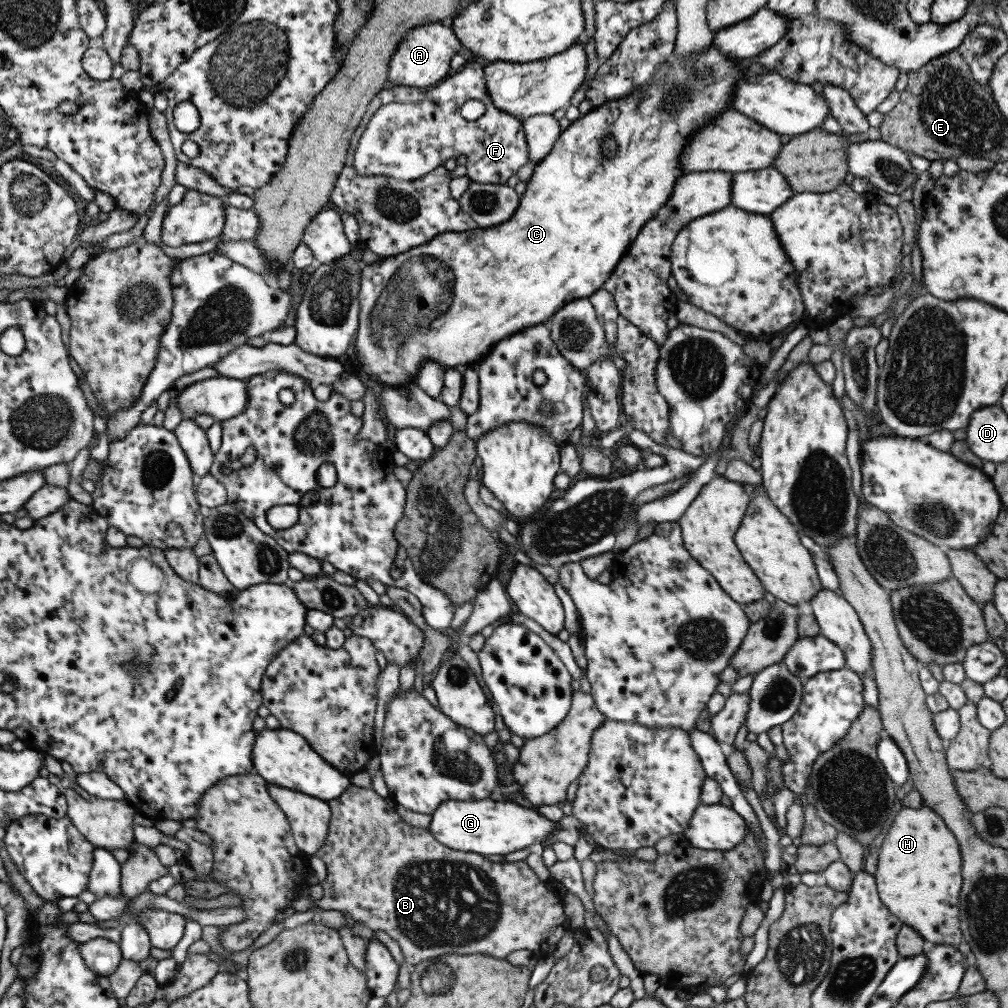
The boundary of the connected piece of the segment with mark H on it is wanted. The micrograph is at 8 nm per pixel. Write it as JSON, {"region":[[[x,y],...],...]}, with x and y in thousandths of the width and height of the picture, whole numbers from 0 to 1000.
{"region":[[[915,800],[910,803],[895,801],[884,813],[884,821],[870,840],[869,863],[865,867],[872,893],[879,902],[892,911],[896,918],[904,920],[920,935],[942,937],[949,940],[953,933],[950,912],[950,887],[953,881],[953,859],[951,859],[951,841],[945,827],[928,805]]]}

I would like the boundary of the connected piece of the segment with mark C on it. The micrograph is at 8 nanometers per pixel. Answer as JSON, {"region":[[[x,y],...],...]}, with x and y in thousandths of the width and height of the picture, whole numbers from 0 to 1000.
{"region":[[[708,42],[701,45],[694,54],[687,56],[687,62],[673,61],[669,53],[664,62],[654,68],[647,80],[637,83],[635,88],[626,91],[615,98],[605,99],[585,108],[572,119],[565,121],[563,126],[555,132],[554,138],[543,152],[543,155],[532,161],[529,172],[522,182],[522,188],[516,193],[515,201],[507,217],[493,225],[484,227],[470,227],[455,231],[438,231],[430,234],[430,237],[412,244],[404,250],[390,255],[377,255],[371,261],[364,262],[358,268],[356,276],[355,296],[355,324],[352,330],[352,352],[356,365],[364,371],[370,379],[375,379],[381,385],[397,384],[402,380],[410,379],[411,369],[420,356],[426,356],[441,364],[454,366],[461,362],[471,364],[495,337],[505,335],[508,331],[526,323],[541,319],[549,311],[552,311],[559,303],[570,297],[583,295],[602,279],[606,270],[613,263],[626,240],[636,228],[636,225],[654,209],[654,206],[662,200],[670,180],[677,174],[675,170],[675,153],[685,141],[685,137],[691,127],[700,123],[712,115],[714,111],[724,109],[728,96],[728,85],[739,73],[739,68],[731,68],[726,58],[715,54]]]}

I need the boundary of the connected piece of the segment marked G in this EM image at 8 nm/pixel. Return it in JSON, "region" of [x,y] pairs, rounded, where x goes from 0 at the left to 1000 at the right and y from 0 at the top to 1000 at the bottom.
{"region":[[[443,793],[432,801],[423,823],[444,842],[483,849],[501,848],[523,840],[526,844],[531,843],[534,837],[538,839],[538,833],[551,822],[551,818],[553,815],[543,813],[532,802],[512,794]]]}

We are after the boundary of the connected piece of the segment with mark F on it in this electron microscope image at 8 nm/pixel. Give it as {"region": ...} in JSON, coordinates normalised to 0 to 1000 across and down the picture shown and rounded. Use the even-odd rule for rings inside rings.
{"region":[[[461,63],[457,69],[451,73],[444,73],[431,86],[421,89],[421,92],[422,97],[418,101],[410,103],[387,101],[377,105],[366,118],[352,144],[350,154],[349,164],[356,175],[377,173],[394,179],[407,180],[428,172],[428,169],[439,163],[444,157],[451,158],[459,153],[462,157],[462,174],[467,180],[501,184],[503,177],[509,175],[515,166],[523,161],[523,144],[518,120],[489,105],[486,94],[483,93],[478,66],[475,63]],[[462,99],[476,99],[479,102],[480,111],[473,118],[463,120],[455,114],[455,106]]]}

